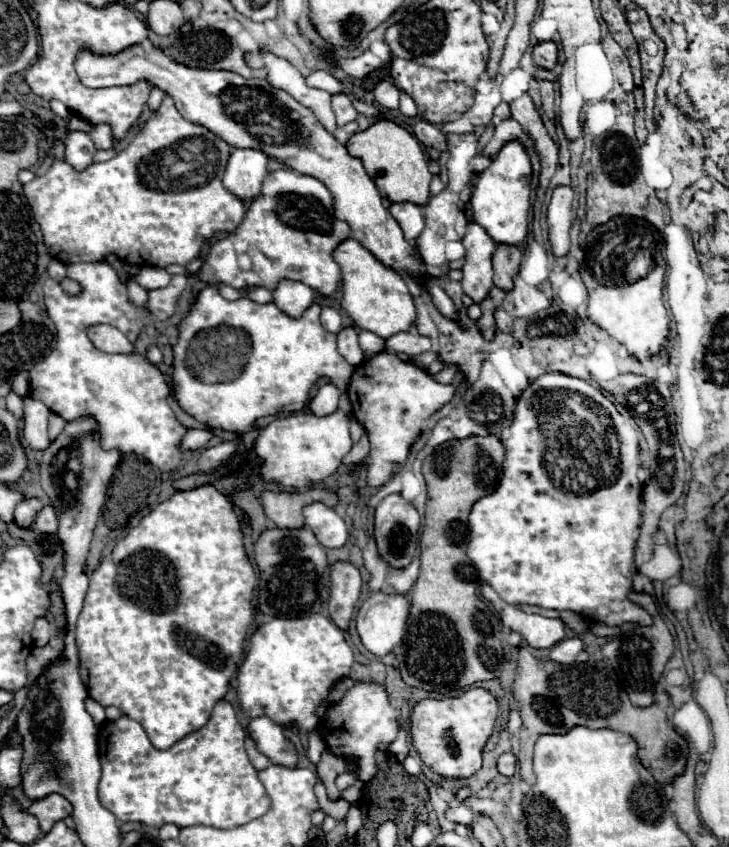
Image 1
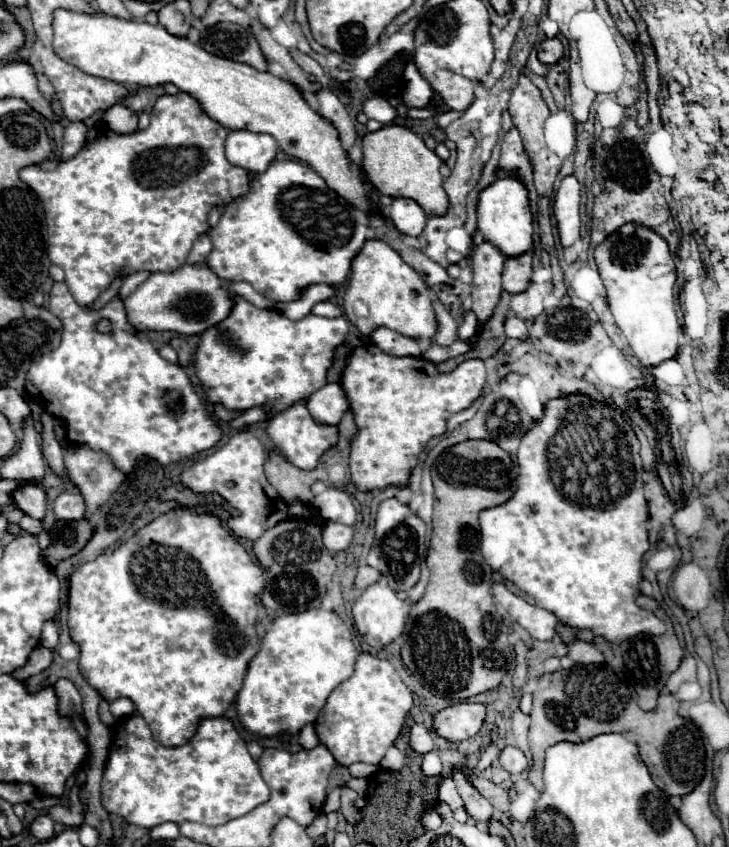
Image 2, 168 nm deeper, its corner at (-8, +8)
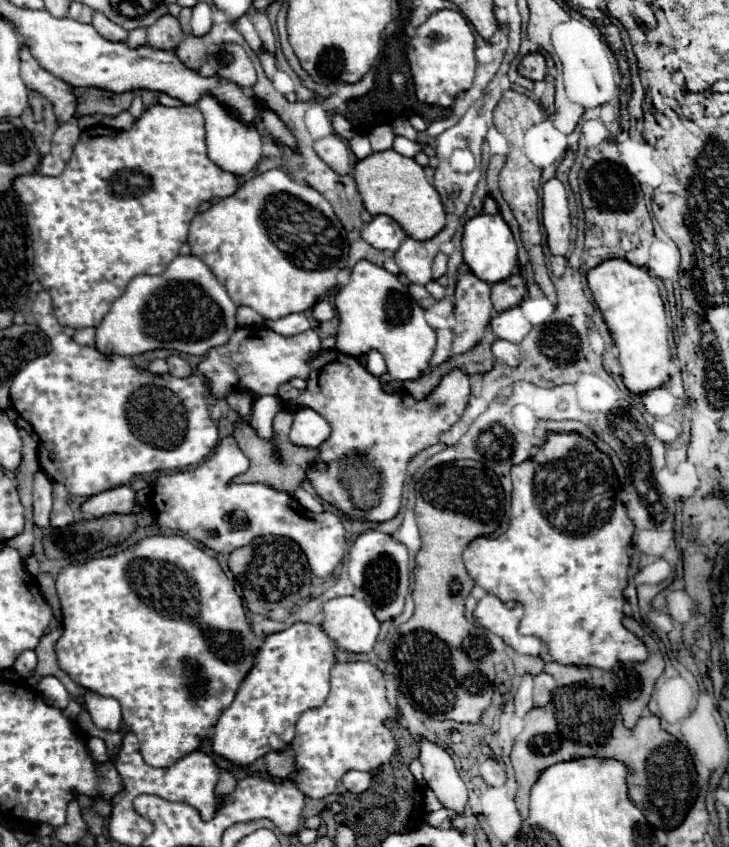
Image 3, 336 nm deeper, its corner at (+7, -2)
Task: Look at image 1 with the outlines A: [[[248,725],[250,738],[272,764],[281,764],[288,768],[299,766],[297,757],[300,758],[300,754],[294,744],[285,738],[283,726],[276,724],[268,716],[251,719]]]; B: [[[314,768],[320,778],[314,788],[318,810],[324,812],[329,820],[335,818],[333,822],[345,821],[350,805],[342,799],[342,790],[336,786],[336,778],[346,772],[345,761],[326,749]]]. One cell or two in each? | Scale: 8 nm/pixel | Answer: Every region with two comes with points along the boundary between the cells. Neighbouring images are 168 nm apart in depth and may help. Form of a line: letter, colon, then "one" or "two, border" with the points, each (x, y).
A: one
B: two, border (320, 780), (329, 799), (341, 799)

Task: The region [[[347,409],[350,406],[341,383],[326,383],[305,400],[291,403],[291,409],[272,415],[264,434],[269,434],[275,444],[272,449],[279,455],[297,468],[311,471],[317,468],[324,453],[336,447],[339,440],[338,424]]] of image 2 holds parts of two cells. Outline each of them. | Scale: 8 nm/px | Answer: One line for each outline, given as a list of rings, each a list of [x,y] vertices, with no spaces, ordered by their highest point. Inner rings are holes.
[[[338,382],[326,383],[305,401],[314,420],[323,424],[338,425],[344,412],[350,409],[343,386]]]
[[[305,400],[291,403],[291,409],[272,415],[272,418],[268,419],[268,423],[264,434],[269,434],[269,438],[273,440],[275,446],[272,446],[272,449],[302,470],[311,471],[311,469],[317,468],[324,453],[334,449],[339,440],[338,425],[315,421],[307,410]]]

